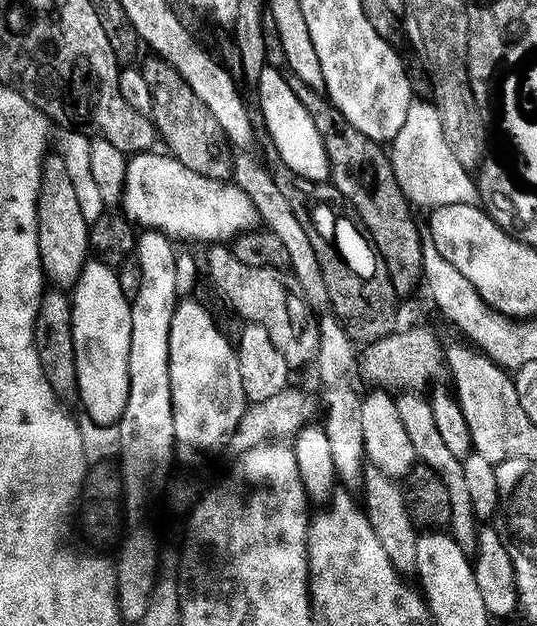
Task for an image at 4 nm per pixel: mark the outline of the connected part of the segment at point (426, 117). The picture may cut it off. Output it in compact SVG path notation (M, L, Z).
M421 100L411 103L407 121L391 143L390 150L398 186L415 209L424 208L431 212L452 205L478 206L481 203L478 183L460 160L459 151L448 142L437 105Z

